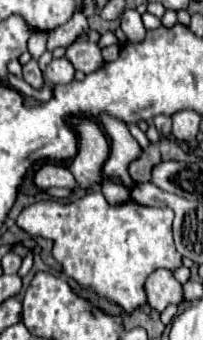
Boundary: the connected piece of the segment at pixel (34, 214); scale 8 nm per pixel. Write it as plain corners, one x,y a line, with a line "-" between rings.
88,192
84,198
74,200
70,204
62,204
56,200
34,202
20,212
16,224
30,236
42,236
46,240
52,240
54,260
62,264
62,272
68,278
72,278
80,288
96,292
98,296
120,306
126,314
132,314
134,310
146,304
144,284
154,270
158,268
176,270
178,266
182,266
182,256
176,252
172,240
172,220
174,220
174,212
170,208
142,206
134,200
112,206
106,202
102,192

